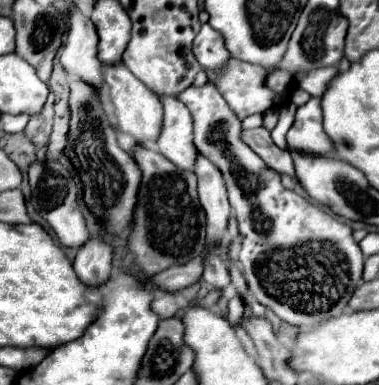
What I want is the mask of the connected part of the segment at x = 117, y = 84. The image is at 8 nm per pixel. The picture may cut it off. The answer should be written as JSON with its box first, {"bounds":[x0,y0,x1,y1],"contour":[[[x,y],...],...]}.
{"bounds":[105,64,163,144],"contour":[[[107,64],[105,66],[105,82],[109,86],[109,96],[115,106],[119,130],[131,134],[141,144],[155,142],[161,122],[163,122],[163,106],[161,106],[159,98],[155,96],[155,92],[151,92],[139,78],[135,78],[125,64]]]}

